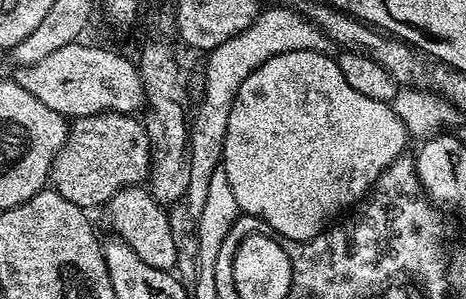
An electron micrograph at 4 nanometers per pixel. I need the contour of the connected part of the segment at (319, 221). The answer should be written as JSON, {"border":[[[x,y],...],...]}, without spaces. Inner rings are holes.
{"border":[[[291,50],[287,54],[275,54],[271,58],[267,58],[267,62],[263,62],[254,72],[247,74],[243,86],[239,86],[239,94],[235,94],[235,102],[231,106],[231,114],[227,118],[225,149],[221,159],[223,175],[227,178],[227,182],[231,182],[231,190],[235,194],[238,209],[246,216],[254,216],[267,222],[270,233],[277,235],[278,232],[281,240],[310,240],[318,236],[320,232],[330,227],[334,218],[340,217],[346,210],[352,209],[358,202],[364,201],[367,193],[383,174],[383,170],[387,166],[391,166],[391,162],[398,160],[406,151],[407,133],[403,122],[395,114],[392,103],[384,104],[375,98],[367,98],[363,94],[359,94],[359,90],[354,90],[347,83],[347,78],[343,78],[343,70],[339,70],[336,59],[332,55],[330,57],[325,55],[324,51]]]}

